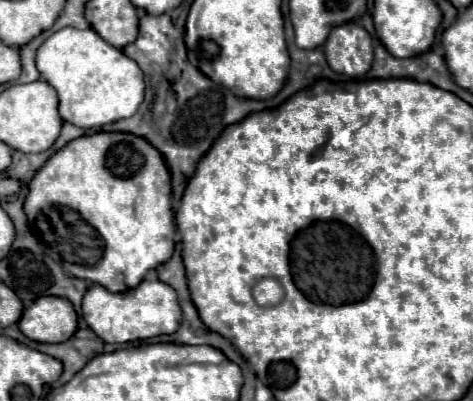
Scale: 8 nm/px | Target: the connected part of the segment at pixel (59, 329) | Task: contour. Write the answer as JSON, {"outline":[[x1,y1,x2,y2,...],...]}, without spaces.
{"outline":[[37,298,25,308,19,330,37,342,65,342,77,330,77,312,65,298]]}

